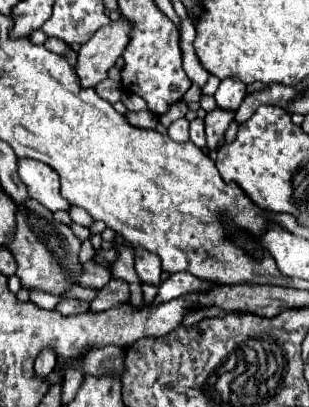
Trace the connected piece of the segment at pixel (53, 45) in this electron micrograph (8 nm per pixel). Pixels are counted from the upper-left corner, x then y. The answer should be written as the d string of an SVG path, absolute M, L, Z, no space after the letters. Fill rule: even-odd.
M46 39L44 47L46 47L48 51L52 51L52 53L64 55L64 57L68 59L68 63L70 63L70 65L74 65L74 63L76 63L76 53L74 53L70 47L66 47L66 45L64 45L64 41L58 41L58 39Z

